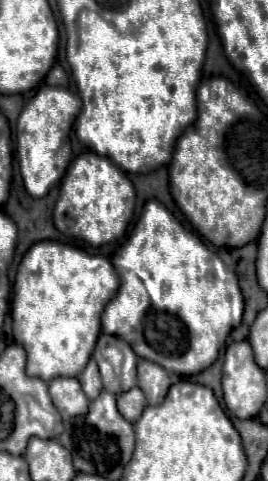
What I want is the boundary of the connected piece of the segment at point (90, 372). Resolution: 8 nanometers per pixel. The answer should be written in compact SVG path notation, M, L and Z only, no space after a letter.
M94 359L88 361L86 369L78 375L78 381L82 385L82 391L86 393L88 399L96 399L102 391L102 379L100 379L100 373L98 373L98 365Z

